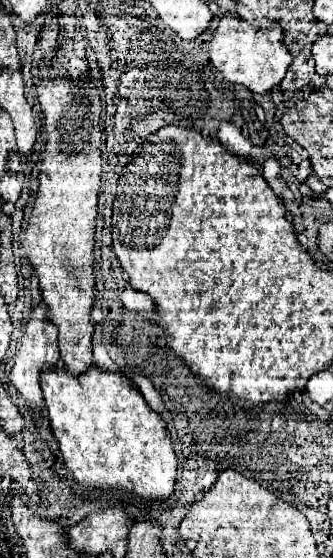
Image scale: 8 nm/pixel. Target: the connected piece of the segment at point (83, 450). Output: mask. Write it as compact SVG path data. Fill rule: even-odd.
M56 367L42 373L40 385L52 433L78 485L122 489L144 501L172 497L178 461L166 423L150 409L132 381L98 367L90 367L80 377L72 377L64 367Z

